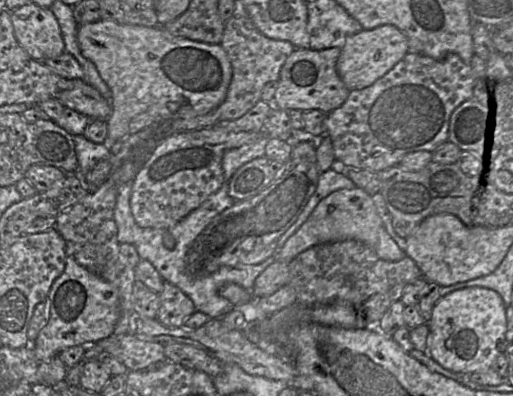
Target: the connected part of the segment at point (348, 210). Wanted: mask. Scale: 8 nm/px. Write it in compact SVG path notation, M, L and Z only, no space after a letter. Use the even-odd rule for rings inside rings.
M354 187L333 191L322 198L297 230L277 246L272 257L274 260L289 262L315 244L342 239L360 241L370 247L379 258L387 261L398 261L406 256L404 250L385 230L371 196L364 190Z

